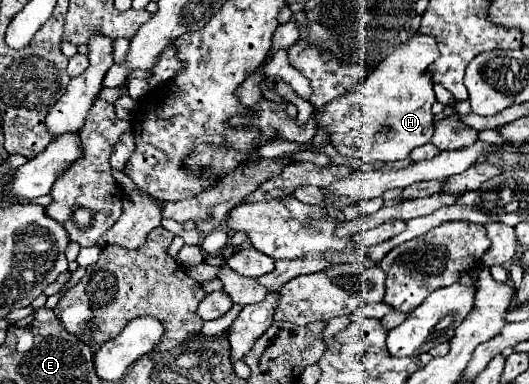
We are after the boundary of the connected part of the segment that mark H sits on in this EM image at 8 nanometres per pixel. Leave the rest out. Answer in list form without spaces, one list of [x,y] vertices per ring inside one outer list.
[[[414,32],[386,60],[382,60],[348,94],[316,112],[316,126],[330,134],[330,144],[348,158],[404,160],[412,148],[430,142],[434,132],[432,104],[436,102],[428,66],[438,58],[432,34]]]

